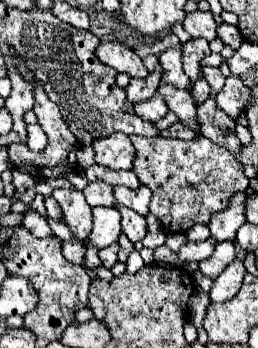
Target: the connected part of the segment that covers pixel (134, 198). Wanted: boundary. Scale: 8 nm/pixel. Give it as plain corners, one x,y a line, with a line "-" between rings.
140,185
138,189
128,189
128,187
114,187
114,195
116,195
116,201
124,207
130,207
134,209
138,215
146,217
150,211
148,211
148,203
152,199
152,191
148,191
148,187

